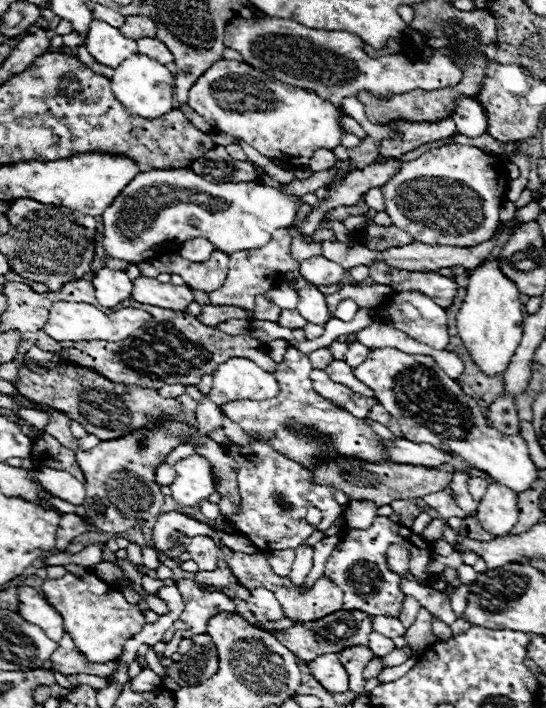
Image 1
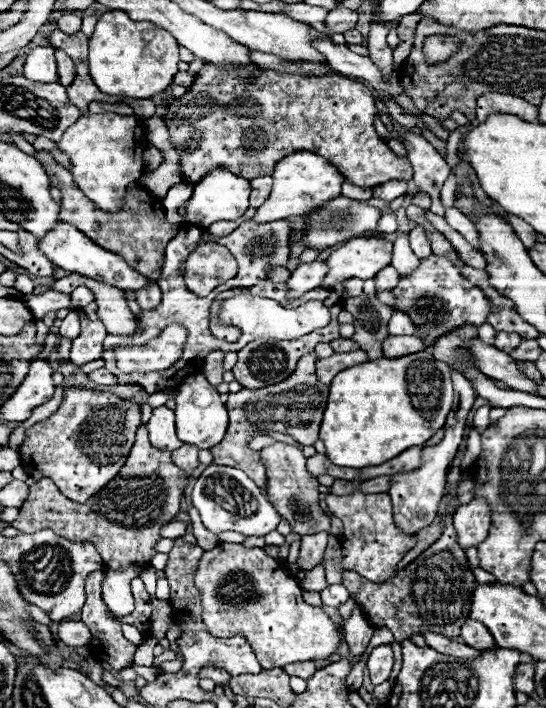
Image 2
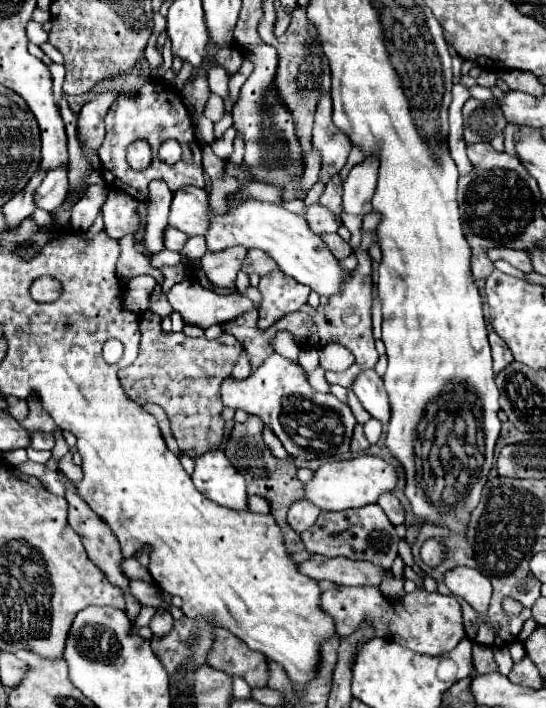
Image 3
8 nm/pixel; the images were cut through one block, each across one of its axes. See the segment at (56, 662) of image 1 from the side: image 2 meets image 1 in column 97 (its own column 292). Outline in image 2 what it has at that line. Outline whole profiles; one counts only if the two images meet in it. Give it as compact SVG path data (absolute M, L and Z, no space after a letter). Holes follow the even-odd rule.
M306 660L306 662L298 662L298 664L286 664L282 670L290 676L300 676L300 678L308 680L316 672L316 666L314 666L314 662Z

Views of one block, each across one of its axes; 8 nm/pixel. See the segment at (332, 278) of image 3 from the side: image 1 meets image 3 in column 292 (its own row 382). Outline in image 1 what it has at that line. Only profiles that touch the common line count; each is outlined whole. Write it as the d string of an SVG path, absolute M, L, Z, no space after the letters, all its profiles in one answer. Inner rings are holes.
M230 358L214 372L210 398L216 404L228 400L266 400L278 394L274 374L262 370L248 358Z

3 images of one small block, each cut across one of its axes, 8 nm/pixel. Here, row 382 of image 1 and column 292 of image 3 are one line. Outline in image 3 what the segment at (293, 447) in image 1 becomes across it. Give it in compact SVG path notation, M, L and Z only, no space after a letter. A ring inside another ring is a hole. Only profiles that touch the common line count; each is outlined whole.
M272 270L270 274L260 278L258 290L262 294L262 302L258 304L258 322L260 330L268 330L272 322L282 320L282 316L298 310L306 304L310 288L294 282L294 278L282 274L280 270Z

